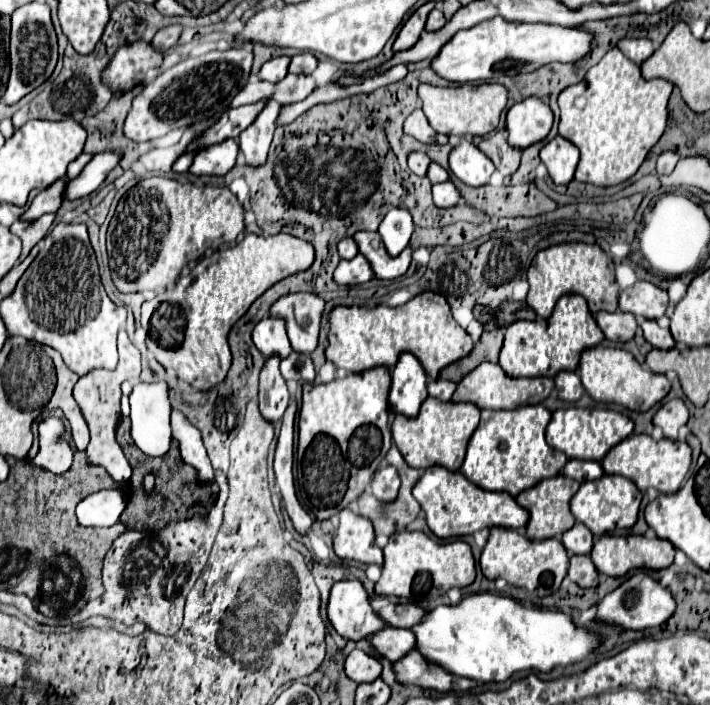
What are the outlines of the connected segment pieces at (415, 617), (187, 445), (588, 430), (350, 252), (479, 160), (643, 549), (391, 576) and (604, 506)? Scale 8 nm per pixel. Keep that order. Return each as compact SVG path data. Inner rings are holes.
M388 604L380 610L376 610L378 616L382 616L382 620L388 626L400 626L400 628L410 628L414 626L426 612L422 608L418 608L416 604Z
M172 408L172 436L180 444L180 458L182 462L190 464L196 470L196 484L204 486L214 480L210 458L206 454L206 448L202 444L200 430L188 422L188 418Z
M568 408L552 412L552 420L546 428L546 442L548 446L564 452L568 458L600 462L606 456L606 452L624 438L628 438L632 430L634 422L622 412L608 408Z
M348 236L348 238L342 238L340 242L338 242L338 254L340 254L340 258L354 258L356 254L358 254L358 246L356 246L356 242L354 242L354 238L352 236Z
M460 140L448 156L448 166L458 180L468 186L484 186L488 184L494 166L486 154L482 154L472 142Z
M634 534L602 536L602 538L596 538L596 542L592 546L592 552L590 552L590 558L592 558L592 562L594 562L594 566L600 574L618 578L618 576L624 576L628 570L634 570L634 568L646 568L646 570L668 568L674 560L674 546L668 540L634 536Z
M396 532L390 536L390 542L384 546L384 566L382 576L374 586L374 592L380 596L398 596L414 600L430 600L446 594L452 586L464 588L476 578L476 564L472 548L462 542L438 544L430 540L424 532Z
M602 476L592 482L584 482L570 502L570 510L578 522L582 522L594 536L602 536L614 530L628 530L636 524L642 494L634 482L624 476Z

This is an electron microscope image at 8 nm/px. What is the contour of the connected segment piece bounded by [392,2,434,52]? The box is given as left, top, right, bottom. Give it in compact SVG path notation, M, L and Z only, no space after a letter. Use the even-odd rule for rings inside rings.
M426 2L424 6L420 6L420 8L406 20L406 24L402 26L402 30L398 32L398 38L394 40L394 46L392 46L394 52L408 50L408 48L412 48L412 46L420 40L420 34L422 34L424 24L426 24L426 16L428 16L428 12L430 12L432 8L434 8L434 2Z

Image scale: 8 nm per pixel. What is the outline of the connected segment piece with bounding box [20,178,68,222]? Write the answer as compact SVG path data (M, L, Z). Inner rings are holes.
M62 178L62 180L54 182L52 186L48 186L46 190L42 190L42 192L32 200L32 204L28 206L28 210L20 216L20 220L32 222L32 220L40 218L42 214L56 212L56 210L60 208L60 204L62 204L60 194L64 192L64 182L66 182L66 180L68 180L68 178Z

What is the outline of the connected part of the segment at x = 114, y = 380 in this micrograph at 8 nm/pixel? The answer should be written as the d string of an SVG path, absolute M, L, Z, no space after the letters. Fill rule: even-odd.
M122 330L118 334L118 368L108 372L108 370L92 370L90 374L82 376L74 388L72 388L72 396L78 402L82 416L88 424L90 430L90 444L88 444L88 462L92 464L100 464L108 470L108 474L116 480L116 482L128 482L132 476L132 468L120 448L120 444L116 442L116 426L120 422L120 384L124 380L134 380L140 376L140 352L138 348L128 340L126 332Z

